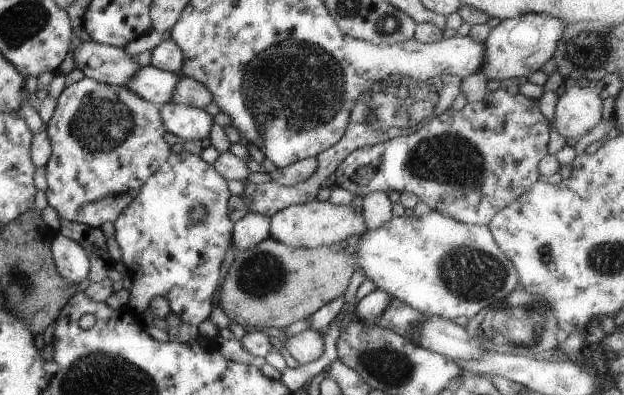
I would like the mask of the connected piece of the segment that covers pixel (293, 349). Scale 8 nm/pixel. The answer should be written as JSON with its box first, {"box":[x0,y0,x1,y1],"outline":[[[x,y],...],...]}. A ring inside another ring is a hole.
{"box":[284,329,325,365],"outline":[[[307,329],[295,334],[284,344],[289,354],[297,360],[300,365],[317,360],[325,352],[325,340],[323,332]]]}

